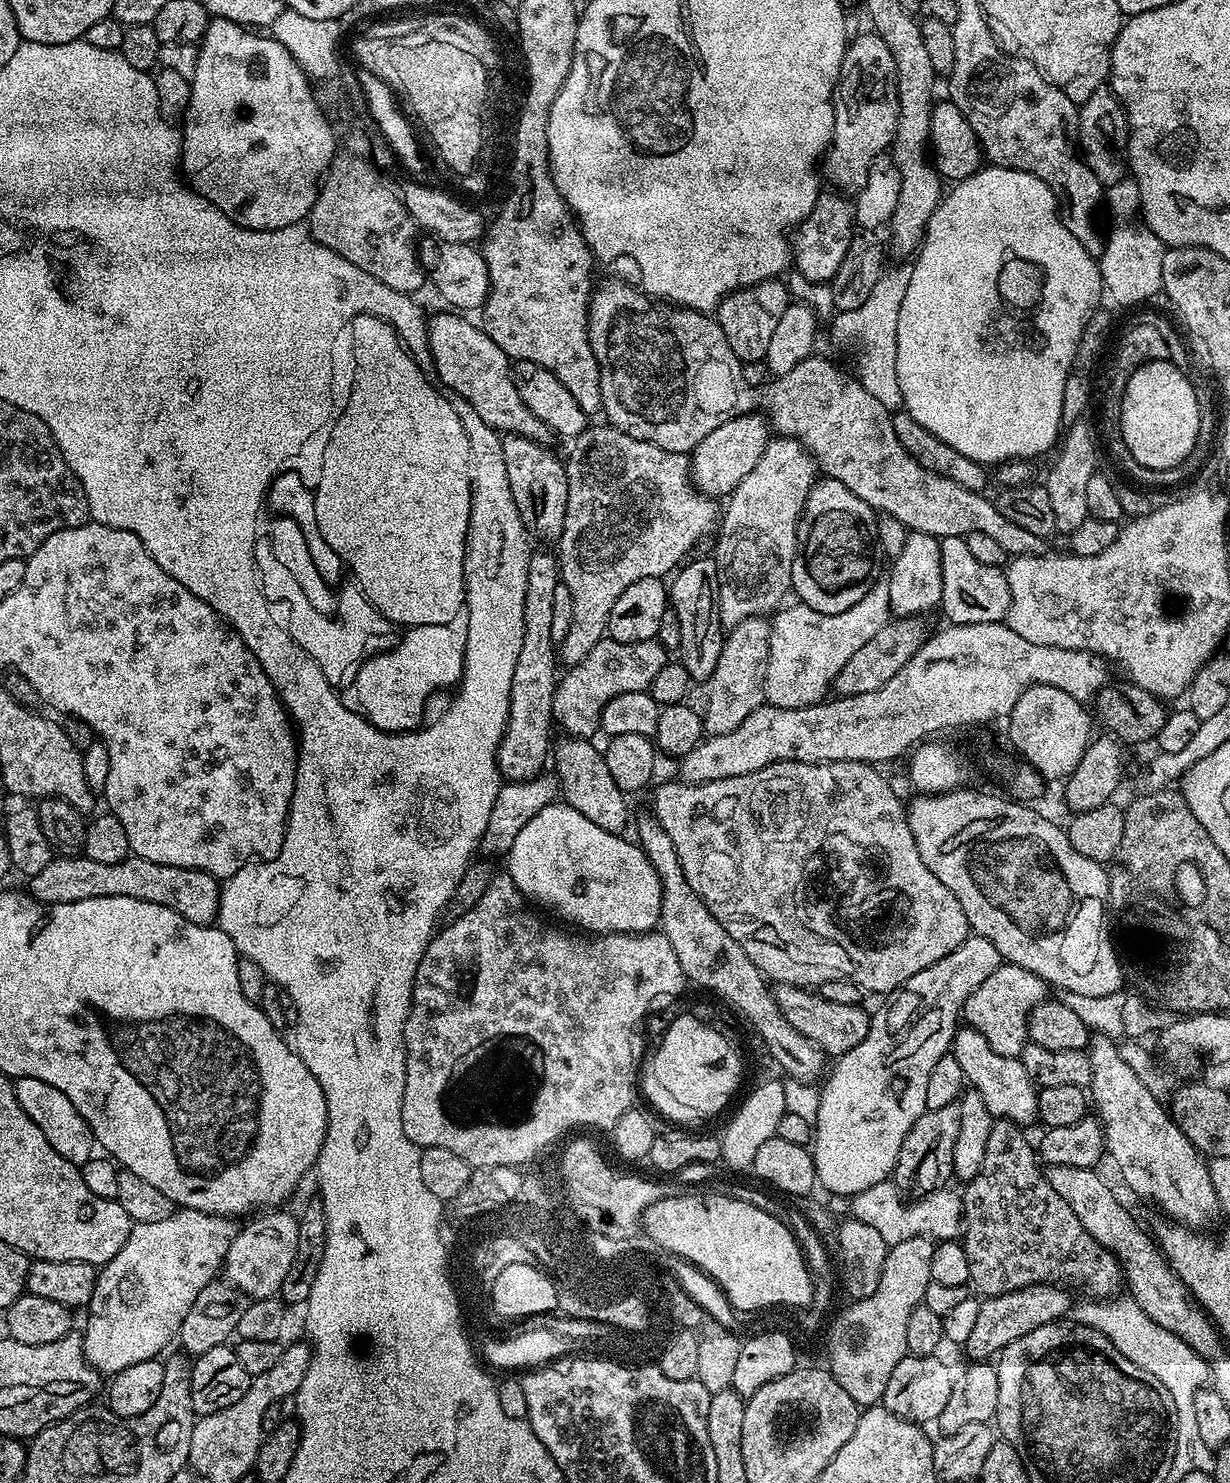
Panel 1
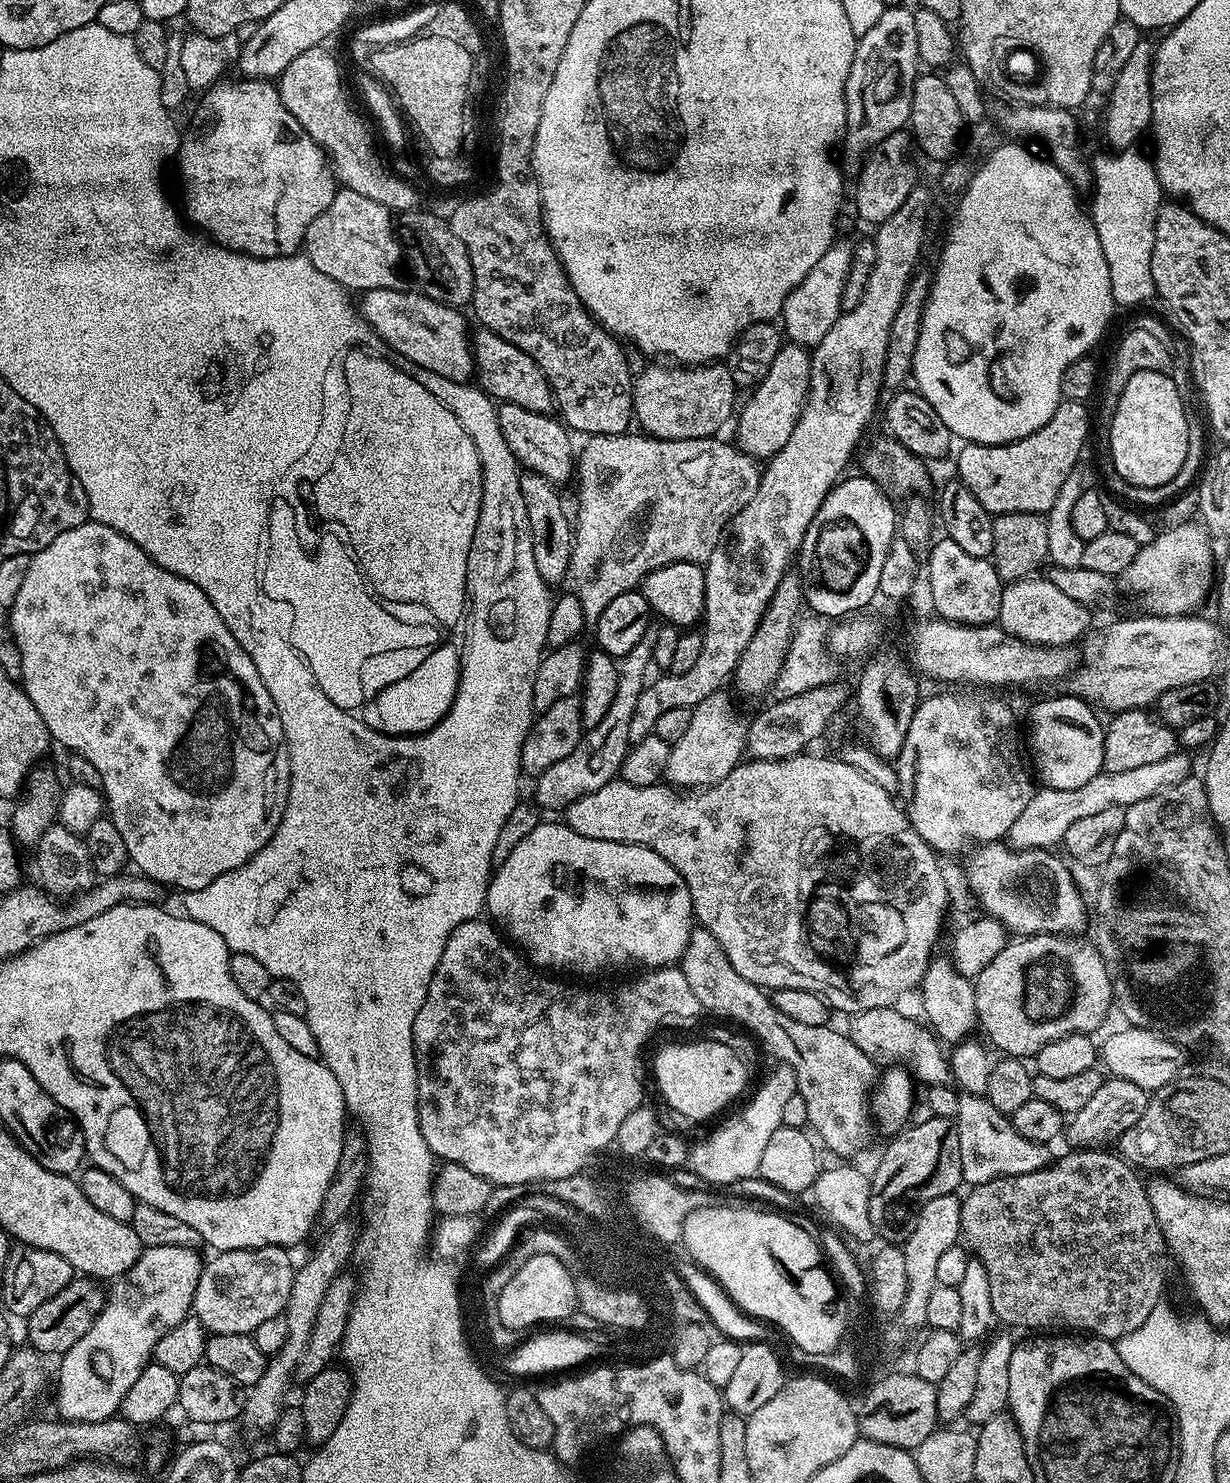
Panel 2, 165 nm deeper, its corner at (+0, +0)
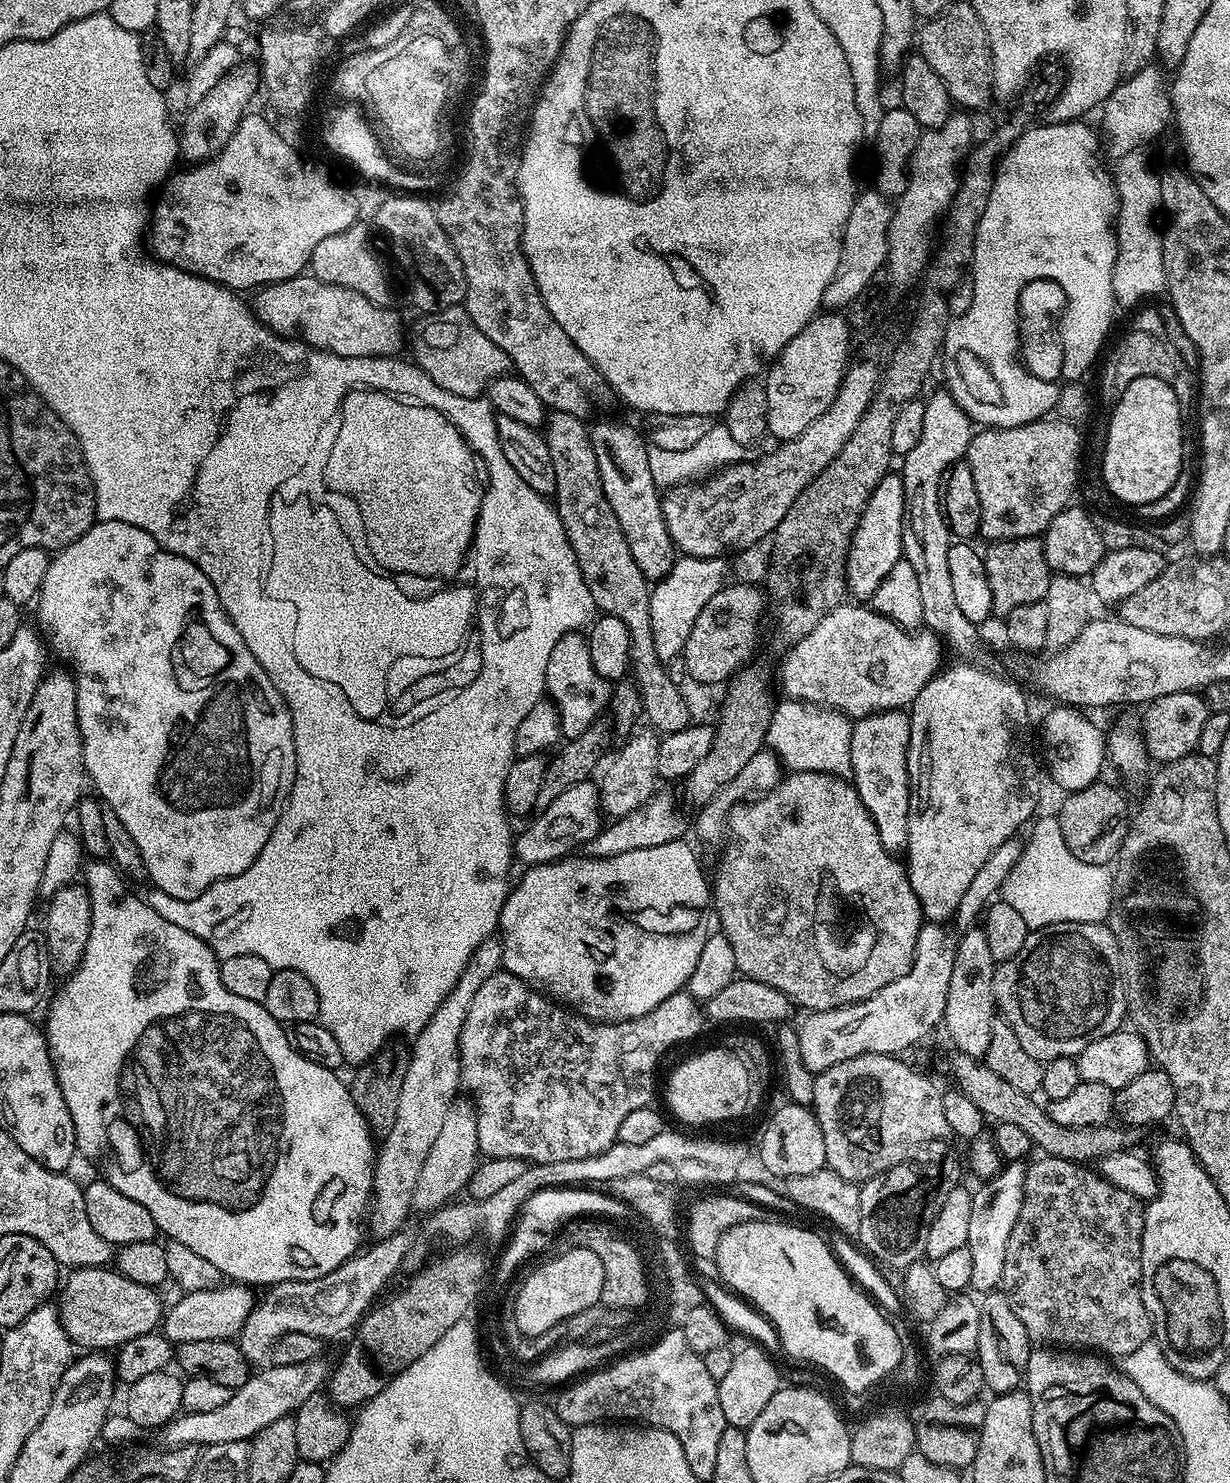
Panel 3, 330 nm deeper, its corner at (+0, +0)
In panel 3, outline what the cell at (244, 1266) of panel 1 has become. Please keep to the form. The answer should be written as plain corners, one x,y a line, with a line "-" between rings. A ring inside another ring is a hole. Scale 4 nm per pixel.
222,1284
206,1291
194,1291
181,1295
180,1300
167,1309
162,1321
165,1337
179,1346
186,1341
216,1341
233,1339
239,1335
243,1325
252,1312
256,1296
247,1285

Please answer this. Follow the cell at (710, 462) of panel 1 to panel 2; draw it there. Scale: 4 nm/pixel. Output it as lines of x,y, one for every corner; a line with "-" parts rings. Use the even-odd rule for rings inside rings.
791,342
785,343
778,350
774,362
770,362
770,374
766,374
763,382
751,389
749,396
752,397
745,402
744,409
743,404
739,409
740,425
736,428
735,439
740,451
757,458
775,456
782,446
786,446
786,442
790,442
790,434
794,434
794,428
802,418
811,391
812,358
809,349

